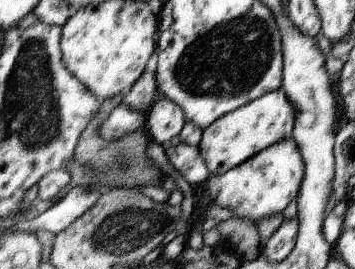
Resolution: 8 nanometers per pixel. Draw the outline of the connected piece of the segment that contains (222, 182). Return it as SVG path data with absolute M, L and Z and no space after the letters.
M282 139L265 150L258 151L253 158L246 159L233 170L223 175L211 175L206 181L207 191L211 199L219 207L229 207L239 218L253 221L267 218L282 211L302 187L305 177L305 163L301 149L295 140Z

